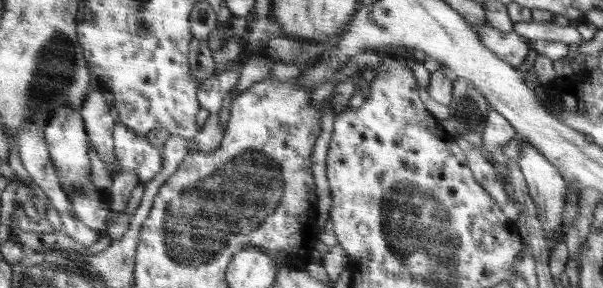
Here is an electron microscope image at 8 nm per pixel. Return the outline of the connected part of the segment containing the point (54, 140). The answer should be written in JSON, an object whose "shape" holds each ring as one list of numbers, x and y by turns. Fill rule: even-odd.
{"shape":[[69,106,55,108,55,115,51,116,51,121,47,123,43,133,53,166,57,171,59,186,72,204,74,215,96,231,103,229,104,220,111,210,107,203,103,203,102,194,91,181,90,160,87,154,89,135,86,133,82,114]]}

